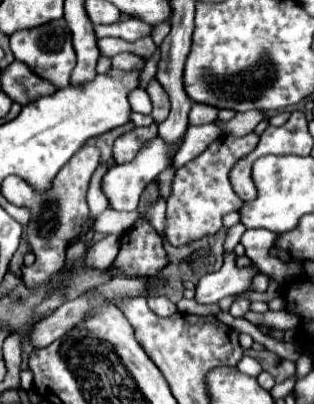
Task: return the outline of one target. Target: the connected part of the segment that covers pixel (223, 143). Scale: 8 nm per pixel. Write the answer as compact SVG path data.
M255 132L245 134L241 138L237 138L237 136L223 136L223 138L215 140L215 142L211 142L201 156L197 156L195 160L187 162L185 166L181 166L177 170L175 180L173 180L173 190L171 190L171 196L167 200L167 232L165 234L167 234L167 240L169 240L171 246L179 248L179 246L185 246L185 244L189 244L193 240L199 240L199 238L207 236L207 234L219 232L223 228L223 222L221 222L223 216L227 212L231 212L231 210L239 210L241 208L243 200L233 192L229 180L229 173L231 168L233 168L233 164L239 158L243 158L245 154L249 154L257 146L257 142L259 142L259 136Z

